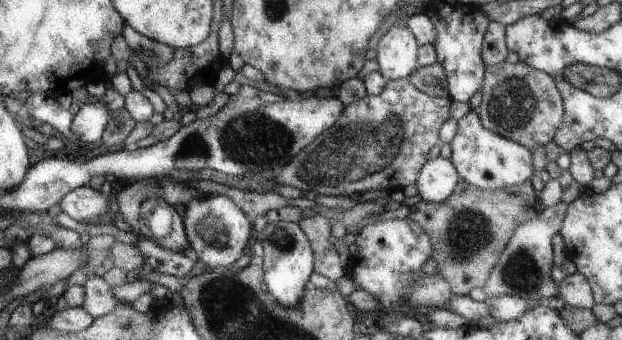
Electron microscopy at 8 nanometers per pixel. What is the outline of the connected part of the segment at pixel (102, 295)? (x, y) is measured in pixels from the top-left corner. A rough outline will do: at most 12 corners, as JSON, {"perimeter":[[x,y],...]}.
{"perimeter":[[89,274],[83,308],[94,319],[117,310],[105,278]]}

